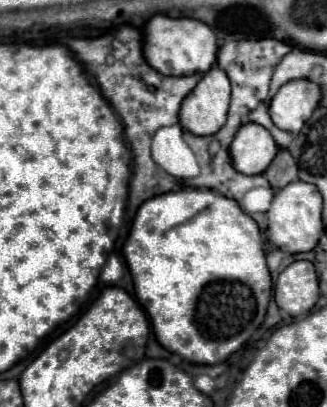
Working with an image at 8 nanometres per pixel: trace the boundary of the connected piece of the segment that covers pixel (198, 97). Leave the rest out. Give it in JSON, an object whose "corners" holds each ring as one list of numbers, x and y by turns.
{"corners":[[213,66,185,96,179,112,183,130,195,136,213,136,227,120,231,84,223,68]]}

